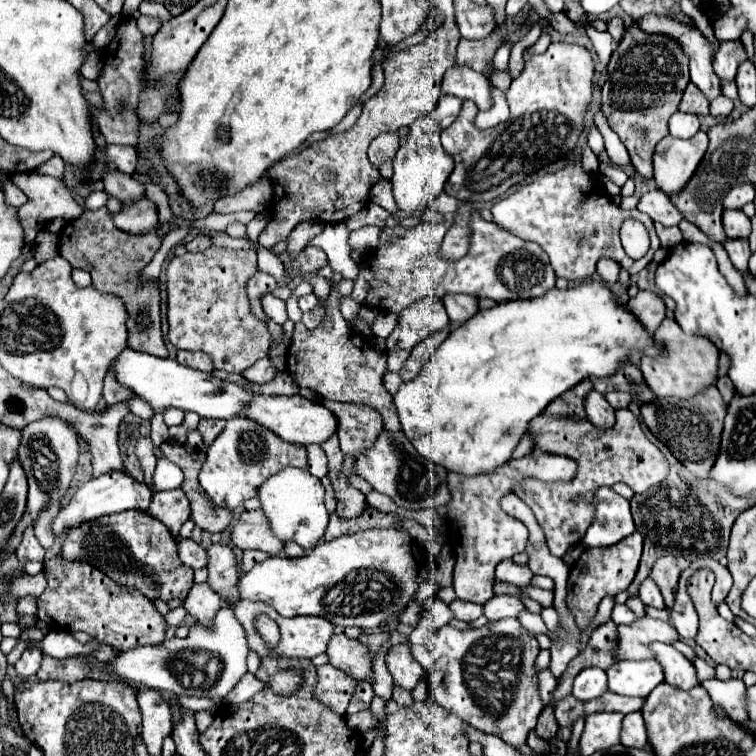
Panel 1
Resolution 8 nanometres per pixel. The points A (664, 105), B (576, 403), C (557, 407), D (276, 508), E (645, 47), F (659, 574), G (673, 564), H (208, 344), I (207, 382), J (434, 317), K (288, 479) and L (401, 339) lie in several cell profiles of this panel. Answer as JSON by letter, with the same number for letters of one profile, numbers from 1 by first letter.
{"A":1,"B":2,"C":2,"D":3,"E":1,"F":4,"G":4,"H":5,"I":6,"J":7,"K":3,"L":7}

